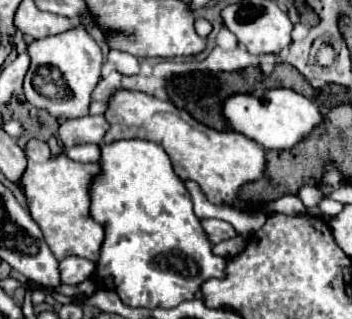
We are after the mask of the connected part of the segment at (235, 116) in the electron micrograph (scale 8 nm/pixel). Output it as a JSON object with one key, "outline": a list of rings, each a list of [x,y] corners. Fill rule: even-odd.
{"outline":[[[270,89],[254,91],[250,95],[234,95],[224,103],[224,117],[230,127],[250,139],[254,139],[264,149],[288,151],[294,149],[300,141],[310,137],[310,133],[326,123],[322,109],[304,95],[298,95],[292,89]]]}

